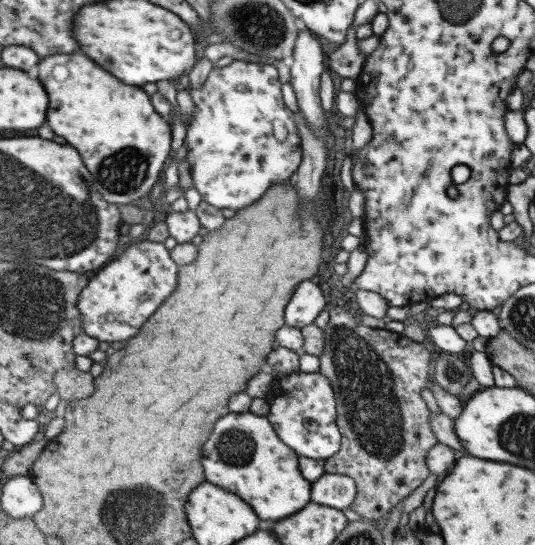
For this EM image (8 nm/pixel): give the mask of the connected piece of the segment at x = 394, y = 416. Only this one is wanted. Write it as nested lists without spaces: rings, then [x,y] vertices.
[[[337,299],[337,303],[332,306],[328,311],[328,322],[322,327],[323,339],[325,344],[323,346],[321,355],[317,355],[319,358],[319,370],[317,372],[324,375],[331,384],[331,389],[334,391],[334,398],[336,403],[335,423],[337,424],[340,433],[340,448],[330,458],[321,461],[324,473],[327,474],[345,474],[351,479],[354,479],[356,492],[351,505],[348,507],[351,511],[354,511],[357,515],[363,519],[371,520],[374,523],[381,524],[381,522],[387,517],[389,509],[394,505],[399,504],[405,497],[409,497],[411,492],[416,487],[419,487],[427,475],[429,470],[425,465],[425,458],[427,452],[438,441],[431,431],[428,422],[428,407],[420,394],[420,391],[428,387],[427,378],[429,377],[429,371],[431,372],[431,353],[423,347],[422,344],[408,340],[402,333],[394,333],[383,329],[373,329],[367,326],[363,326],[357,323],[353,316],[351,316],[351,310],[345,305],[344,301]]]

